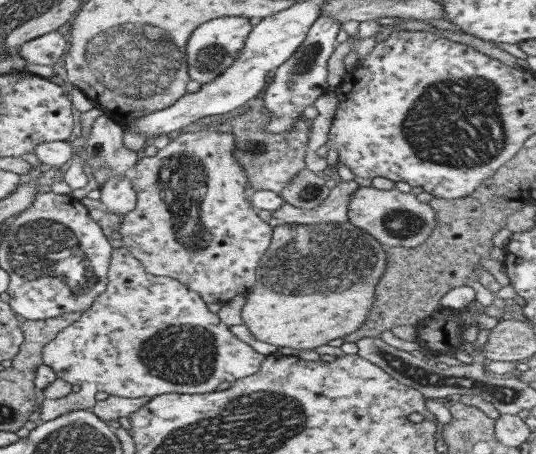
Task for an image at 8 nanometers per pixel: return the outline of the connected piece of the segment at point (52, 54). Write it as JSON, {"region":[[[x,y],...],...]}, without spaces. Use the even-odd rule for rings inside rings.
{"region":[[[53,31],[23,44],[18,50],[18,55],[29,64],[50,66],[61,60],[61,56],[68,52],[68,48],[67,38]]]}

